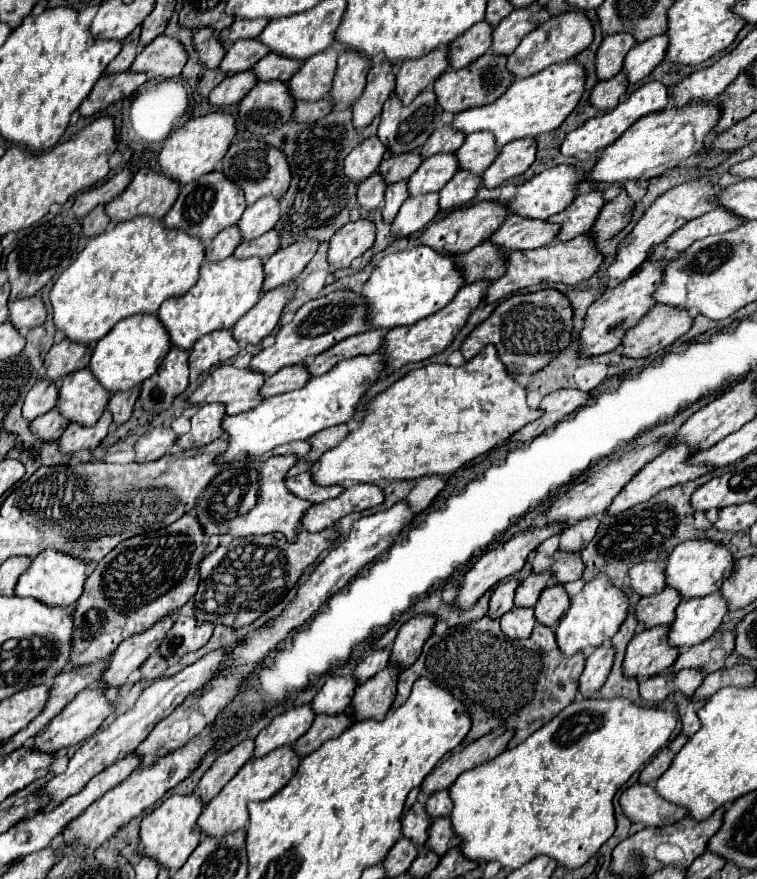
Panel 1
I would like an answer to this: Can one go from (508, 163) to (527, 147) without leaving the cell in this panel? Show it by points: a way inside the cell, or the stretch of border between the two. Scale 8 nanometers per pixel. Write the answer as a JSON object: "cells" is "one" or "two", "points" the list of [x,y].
{"cells":"one","points":[[514,151]]}

